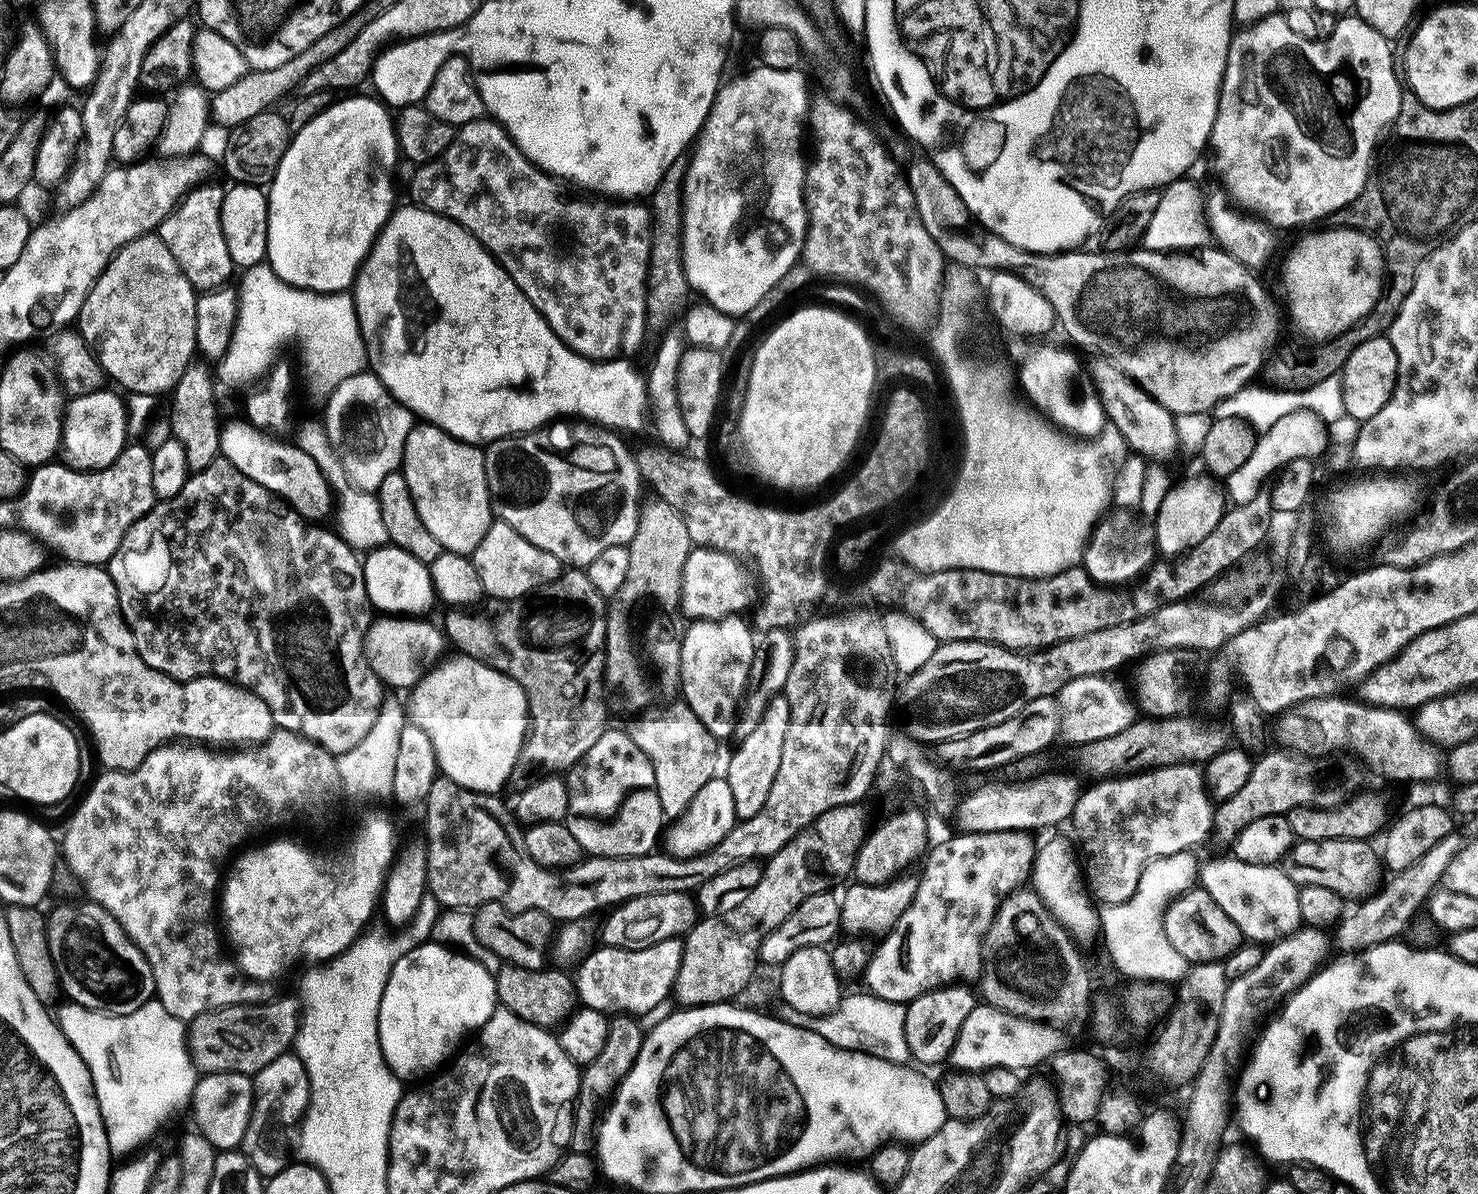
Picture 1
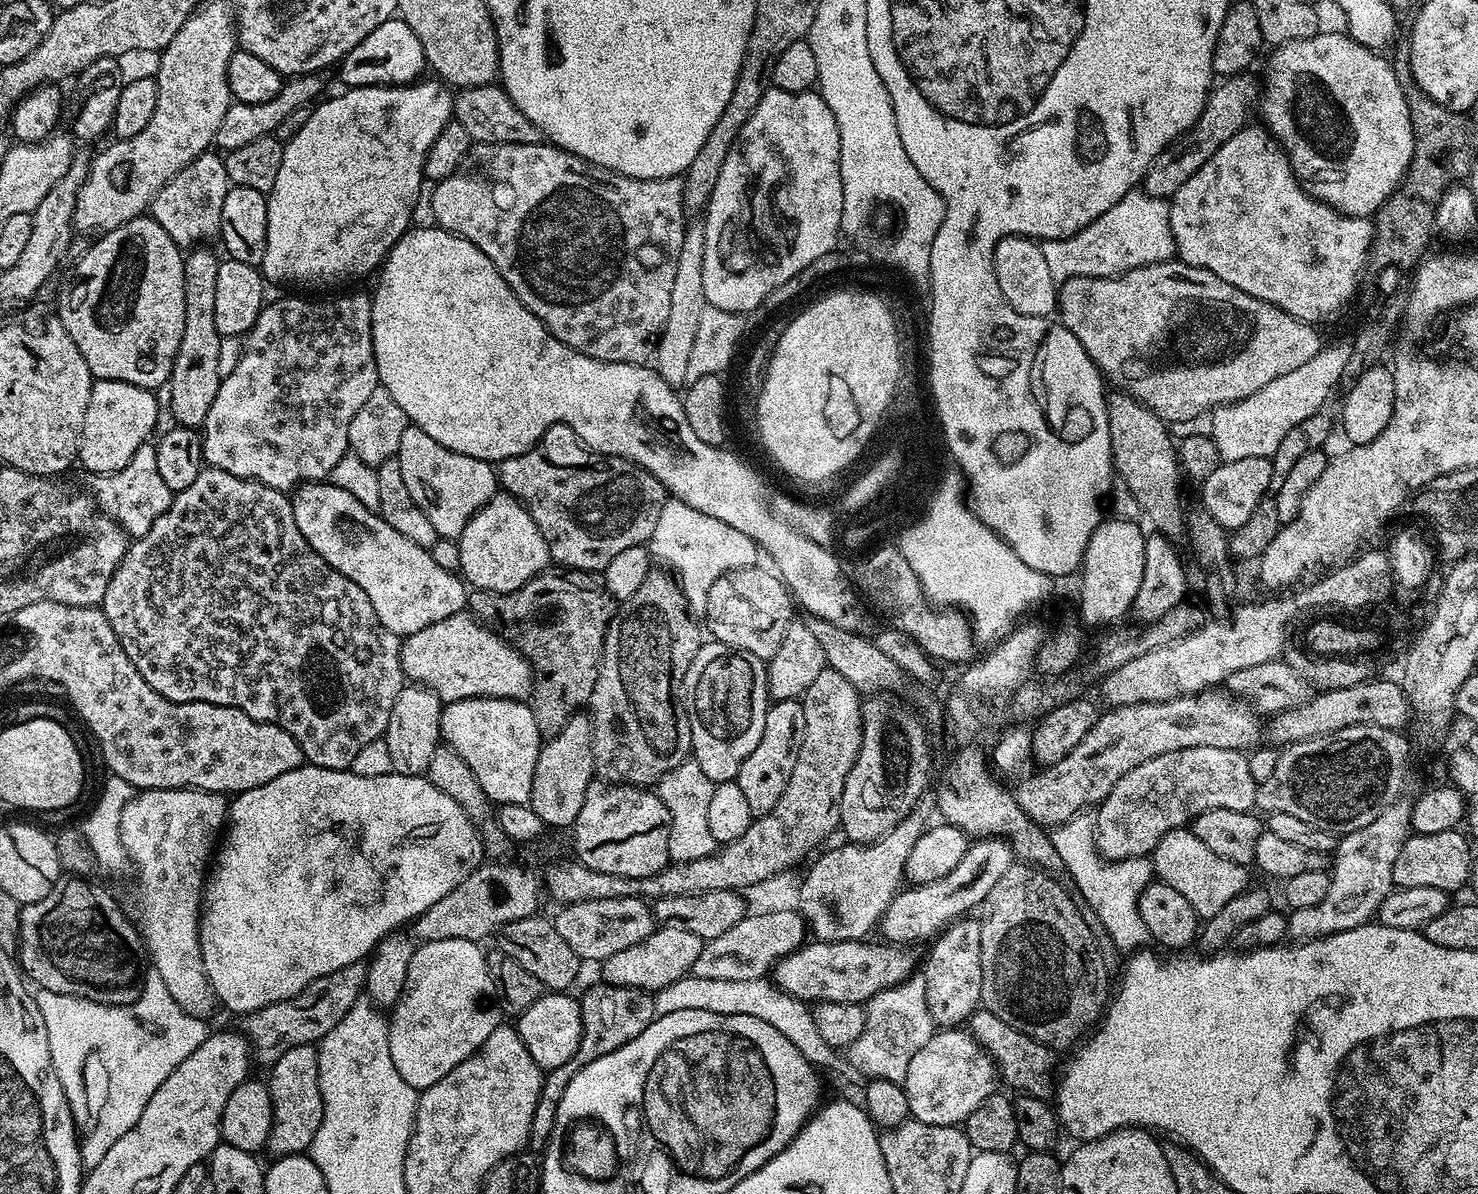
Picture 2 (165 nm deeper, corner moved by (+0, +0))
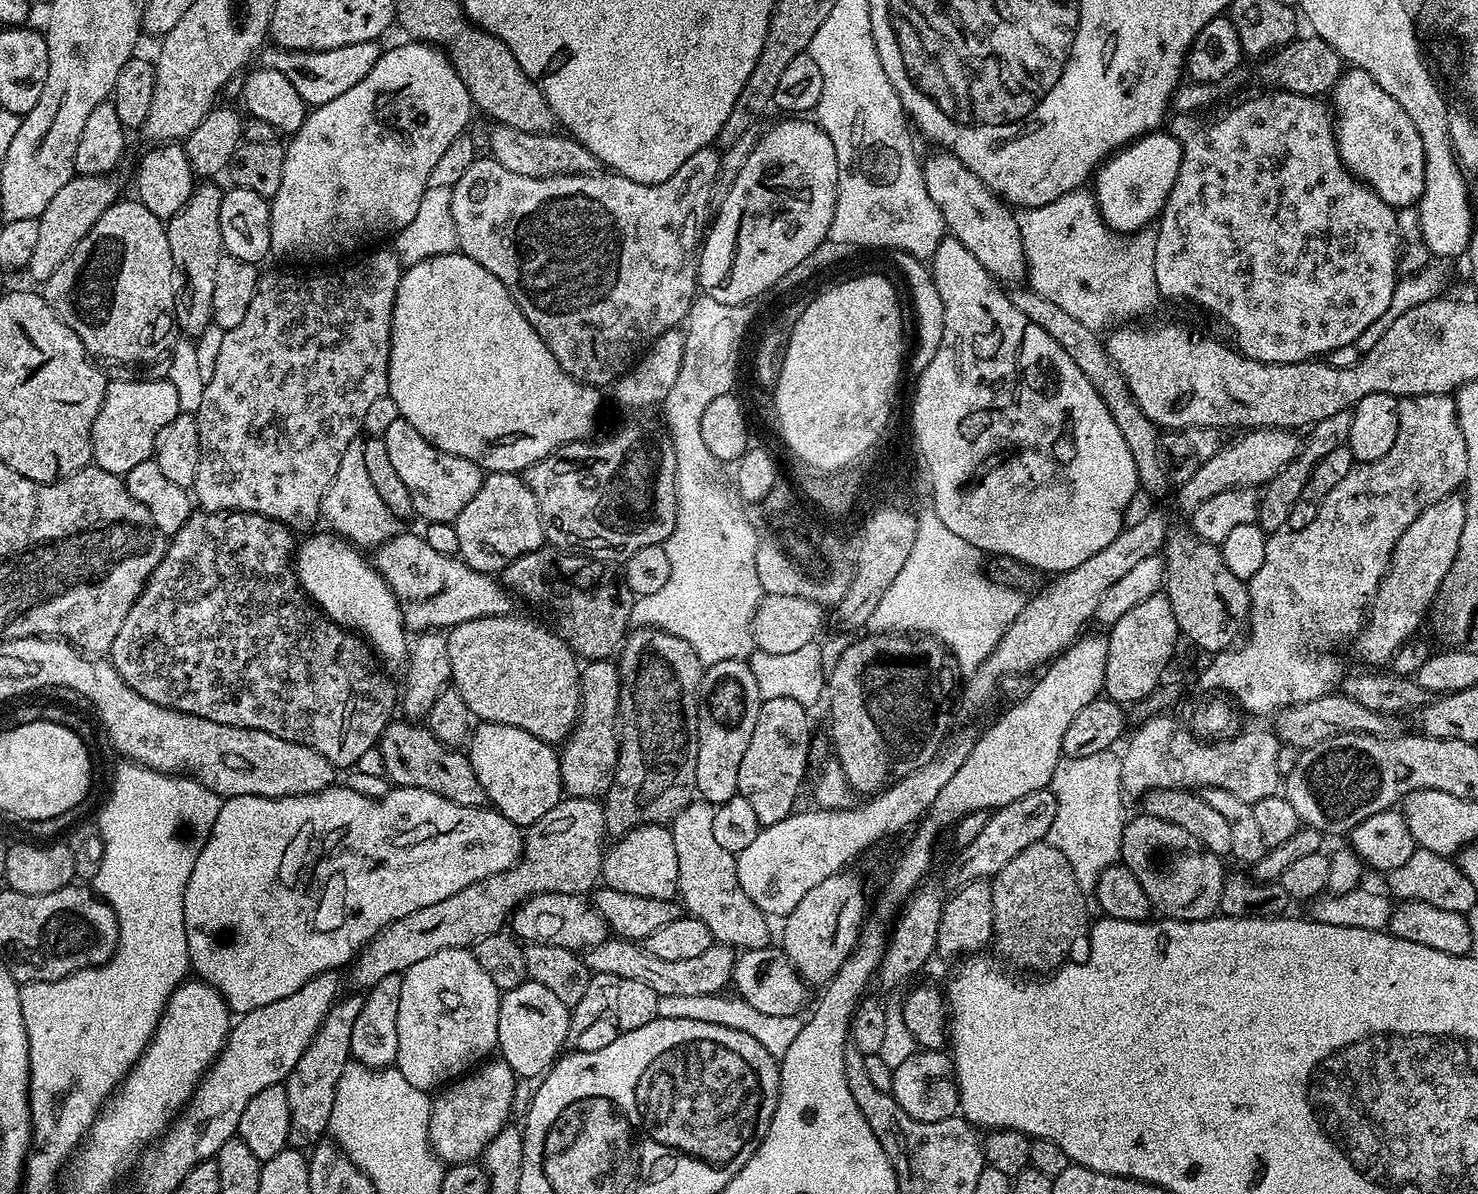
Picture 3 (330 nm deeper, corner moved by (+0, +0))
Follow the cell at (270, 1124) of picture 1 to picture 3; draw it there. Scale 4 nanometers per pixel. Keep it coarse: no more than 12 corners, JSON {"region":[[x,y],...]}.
{"region":[[363,995],[337,999],[284,1084],[289,1148],[325,1139]]}

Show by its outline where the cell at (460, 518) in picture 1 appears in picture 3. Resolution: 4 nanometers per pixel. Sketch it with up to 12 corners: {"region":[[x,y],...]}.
{"region":[[410,422],[382,438],[415,515],[455,522],[486,475]]}

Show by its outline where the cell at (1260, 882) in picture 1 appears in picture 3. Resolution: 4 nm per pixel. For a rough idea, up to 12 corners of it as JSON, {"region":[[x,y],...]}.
{"region":[[1137,814],[1120,860],[1169,920],[1217,915],[1225,861]]}

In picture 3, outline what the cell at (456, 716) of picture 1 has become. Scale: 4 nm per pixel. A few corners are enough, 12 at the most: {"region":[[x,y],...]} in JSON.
{"region":[[480,722],[466,755],[488,804],[517,826],[564,792],[553,745]]}

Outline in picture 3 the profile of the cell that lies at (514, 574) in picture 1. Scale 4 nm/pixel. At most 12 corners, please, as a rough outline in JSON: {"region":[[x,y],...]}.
{"region":[[489,472],[455,520],[458,556],[499,574],[545,547],[523,475]]}

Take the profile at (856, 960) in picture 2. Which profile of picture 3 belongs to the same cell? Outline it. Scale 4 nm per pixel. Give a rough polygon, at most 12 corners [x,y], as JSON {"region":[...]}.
{"region":[[783,947],[739,953],[735,995],[759,1013],[803,1013],[809,985]]}

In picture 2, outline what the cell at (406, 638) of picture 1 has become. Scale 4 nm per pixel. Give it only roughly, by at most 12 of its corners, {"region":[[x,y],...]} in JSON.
{"region":[[467,611],[403,637],[411,683],[441,702],[527,701],[534,673]]}

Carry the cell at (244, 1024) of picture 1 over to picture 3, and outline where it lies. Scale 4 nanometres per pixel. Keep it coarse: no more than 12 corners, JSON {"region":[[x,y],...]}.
{"region":[[561,798],[519,862],[391,920],[354,957],[360,990],[471,949],[538,894],[604,871],[599,799]]}

